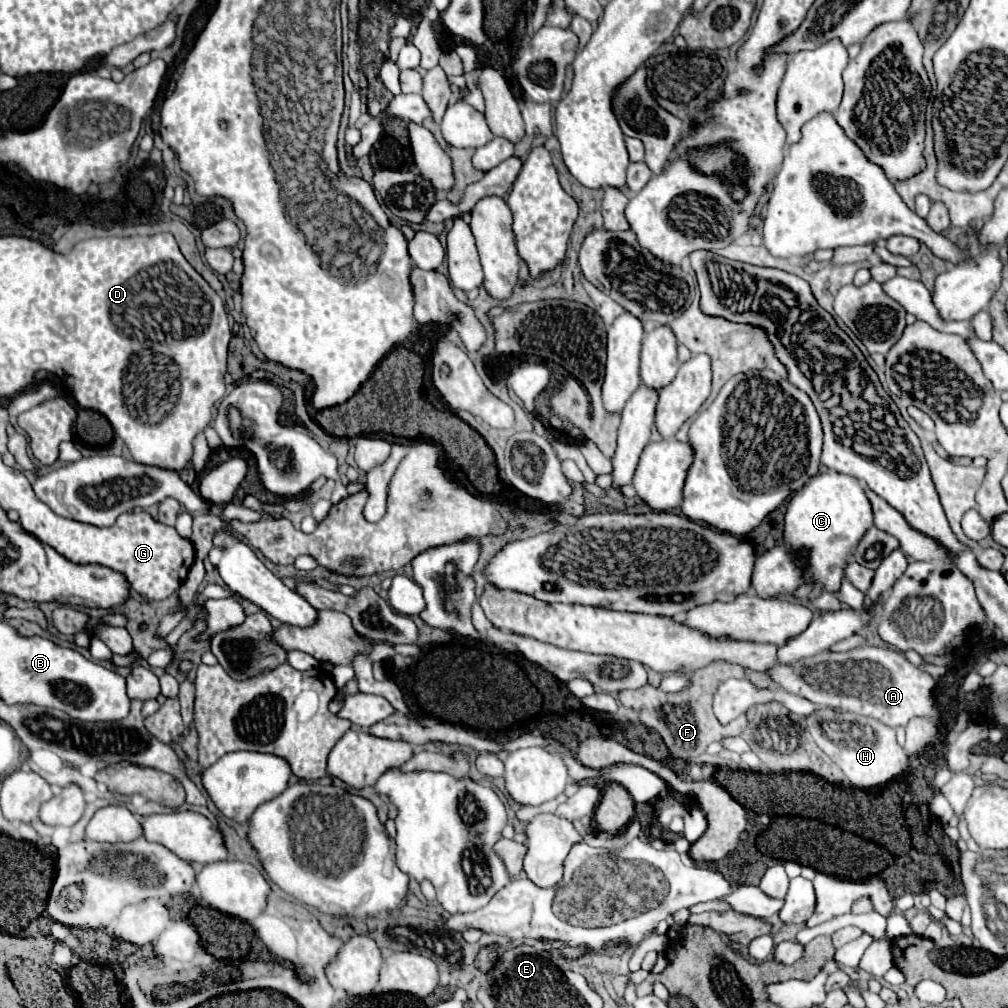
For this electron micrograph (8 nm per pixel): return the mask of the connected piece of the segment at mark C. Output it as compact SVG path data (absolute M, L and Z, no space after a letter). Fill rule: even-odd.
M820 472L790 498L784 516L784 542L802 564L806 582L826 592L838 592L844 578L844 566L870 526L872 508L860 482L840 472ZM802 550L806 558L800 556Z

